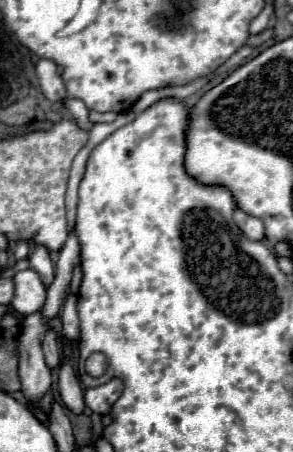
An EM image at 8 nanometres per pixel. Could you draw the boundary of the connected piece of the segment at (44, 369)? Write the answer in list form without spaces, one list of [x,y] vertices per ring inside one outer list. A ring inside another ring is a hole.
[[[42,311],[30,313],[22,321],[22,333],[18,337],[18,357],[20,357],[20,383],[22,393],[30,401],[38,401],[50,391],[50,369],[44,361],[42,339],[46,333],[46,323]]]

